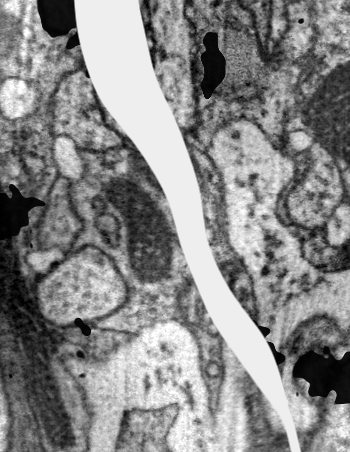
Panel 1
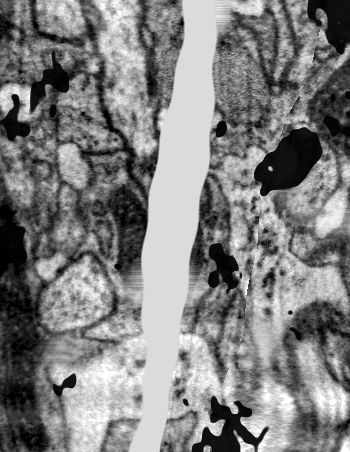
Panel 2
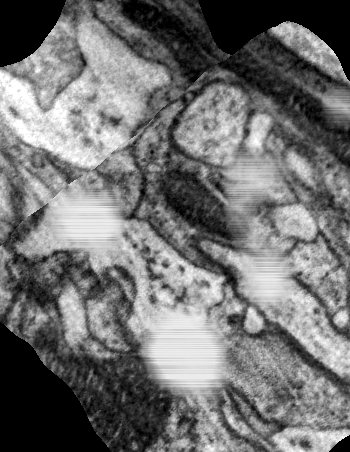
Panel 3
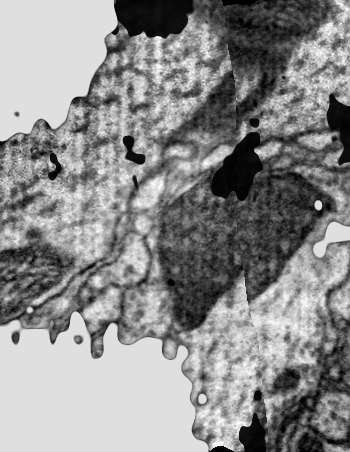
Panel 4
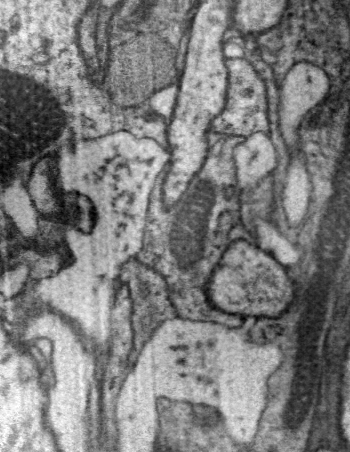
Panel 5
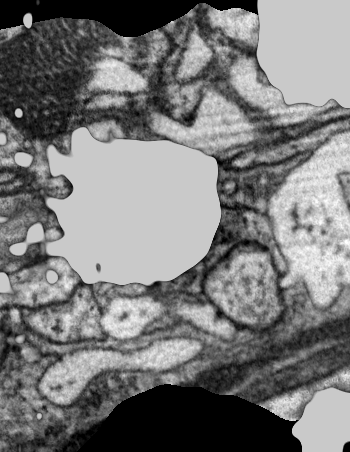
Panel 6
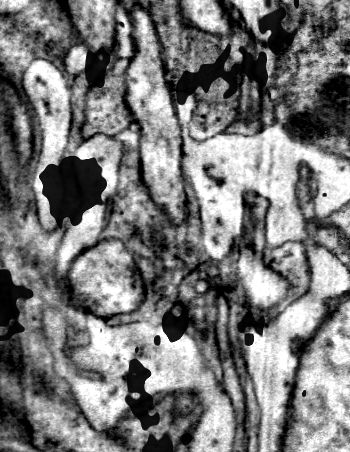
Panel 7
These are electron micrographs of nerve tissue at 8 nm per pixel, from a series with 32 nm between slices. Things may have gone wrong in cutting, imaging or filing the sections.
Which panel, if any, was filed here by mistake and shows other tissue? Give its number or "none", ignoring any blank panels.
4

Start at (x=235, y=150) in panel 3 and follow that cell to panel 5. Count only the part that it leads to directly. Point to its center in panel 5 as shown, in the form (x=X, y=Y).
(x=248, y=282)

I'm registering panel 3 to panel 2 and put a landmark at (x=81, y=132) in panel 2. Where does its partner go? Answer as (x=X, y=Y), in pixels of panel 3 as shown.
(x=312, y=256)

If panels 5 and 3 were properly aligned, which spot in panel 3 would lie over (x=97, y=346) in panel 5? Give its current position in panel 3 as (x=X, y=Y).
(x=29, y=188)

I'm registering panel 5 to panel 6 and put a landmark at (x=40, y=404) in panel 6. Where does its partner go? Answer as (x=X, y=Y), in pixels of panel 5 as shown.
(x=321, y=58)

